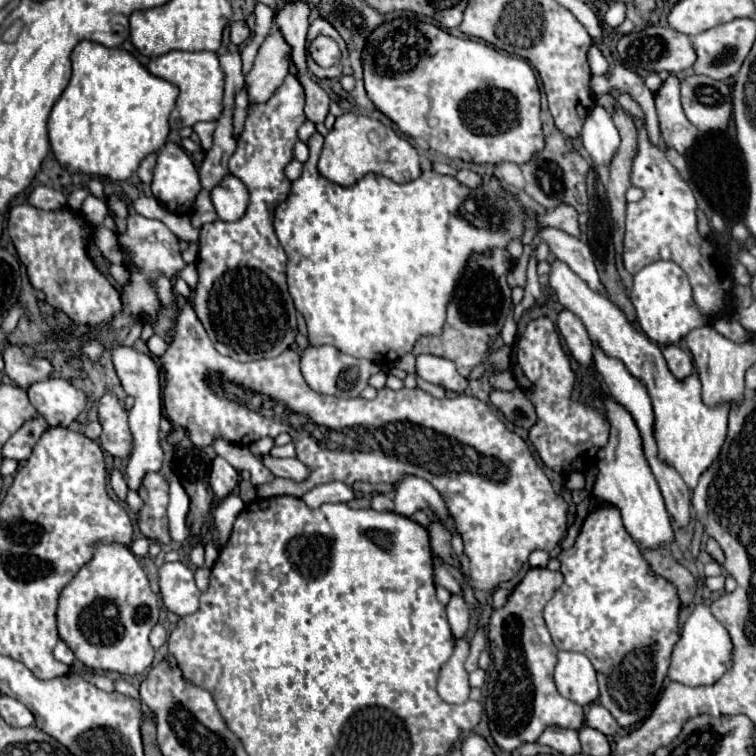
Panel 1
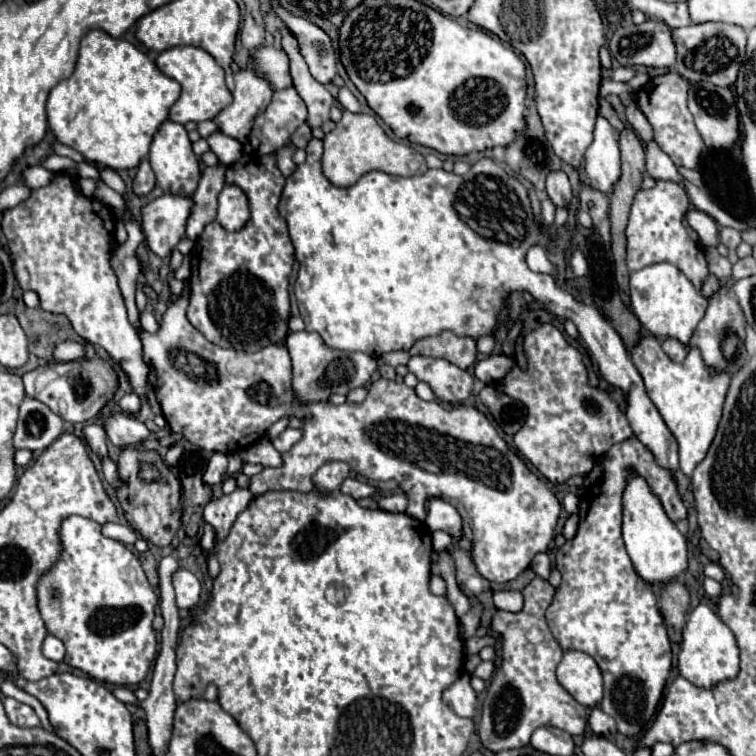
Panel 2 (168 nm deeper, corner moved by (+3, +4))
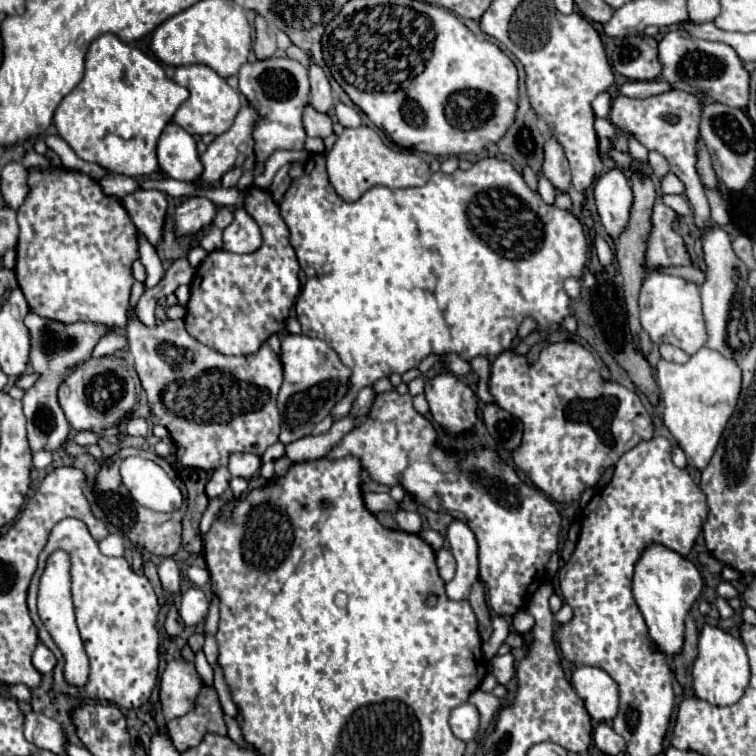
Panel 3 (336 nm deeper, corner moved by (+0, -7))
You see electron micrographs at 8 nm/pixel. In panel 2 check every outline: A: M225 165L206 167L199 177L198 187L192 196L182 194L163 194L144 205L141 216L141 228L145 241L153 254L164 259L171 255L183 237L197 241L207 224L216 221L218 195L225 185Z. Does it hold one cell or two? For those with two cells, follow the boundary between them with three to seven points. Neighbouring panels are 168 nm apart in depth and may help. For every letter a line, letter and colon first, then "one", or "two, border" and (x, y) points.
A: two, border (191, 197), (190, 212), (185, 223), (184, 236)

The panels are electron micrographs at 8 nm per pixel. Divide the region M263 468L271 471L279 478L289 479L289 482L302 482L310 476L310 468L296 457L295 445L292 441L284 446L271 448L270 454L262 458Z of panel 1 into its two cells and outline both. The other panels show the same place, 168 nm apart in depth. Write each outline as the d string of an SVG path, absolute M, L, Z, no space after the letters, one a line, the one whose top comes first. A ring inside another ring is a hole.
M289 441L284 446L274 445L274 448L270 450L270 456L273 456L273 458L296 457L295 445L292 444L292 441Z
M270 454L262 458L263 468L271 471L279 478L289 479L289 482L302 482L310 476L310 468L301 463L297 457L273 458Z

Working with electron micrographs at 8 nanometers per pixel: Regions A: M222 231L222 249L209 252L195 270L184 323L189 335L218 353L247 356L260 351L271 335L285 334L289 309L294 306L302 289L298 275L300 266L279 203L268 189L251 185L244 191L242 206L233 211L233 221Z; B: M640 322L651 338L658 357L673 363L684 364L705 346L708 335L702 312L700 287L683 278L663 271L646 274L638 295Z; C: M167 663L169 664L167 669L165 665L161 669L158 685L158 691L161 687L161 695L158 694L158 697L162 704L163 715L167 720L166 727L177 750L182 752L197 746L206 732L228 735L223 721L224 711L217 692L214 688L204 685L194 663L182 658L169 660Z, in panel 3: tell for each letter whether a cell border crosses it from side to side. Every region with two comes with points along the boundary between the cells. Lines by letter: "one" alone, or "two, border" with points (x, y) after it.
A: two, border (242, 205), (258, 225), (261, 244), (251, 252), (238, 253), (222, 249)
B: two, border (656, 347), (663, 343), (673, 344), (684, 350), (689, 356)
C: two, border (204, 685), (195, 699), (195, 706), (186, 714), (171, 718), (167, 722)

